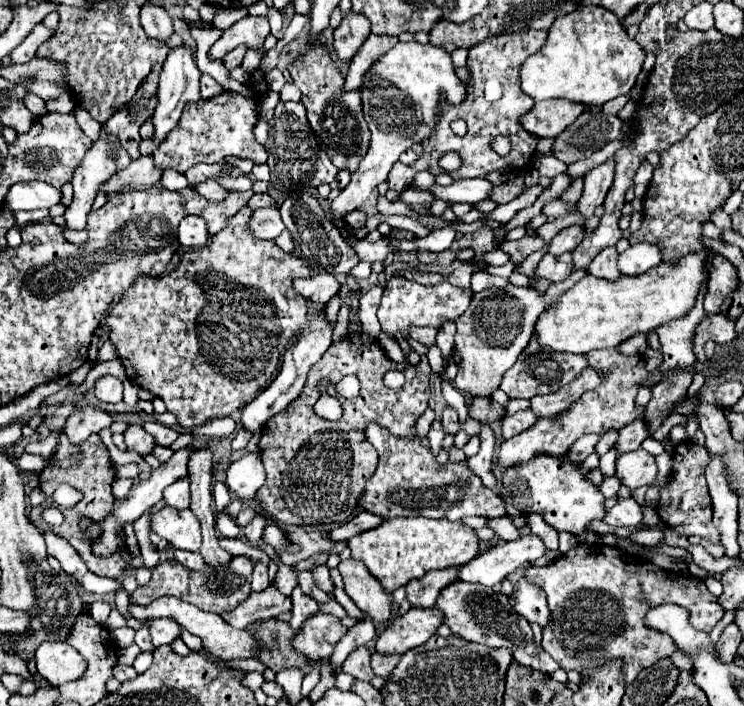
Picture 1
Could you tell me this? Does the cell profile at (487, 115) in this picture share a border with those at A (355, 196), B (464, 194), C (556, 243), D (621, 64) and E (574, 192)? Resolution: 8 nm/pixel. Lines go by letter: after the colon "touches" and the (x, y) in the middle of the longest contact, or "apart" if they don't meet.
A: touches (444, 112)
B: touches (469, 178)
C: apart
D: touches (521, 66)
E: apart

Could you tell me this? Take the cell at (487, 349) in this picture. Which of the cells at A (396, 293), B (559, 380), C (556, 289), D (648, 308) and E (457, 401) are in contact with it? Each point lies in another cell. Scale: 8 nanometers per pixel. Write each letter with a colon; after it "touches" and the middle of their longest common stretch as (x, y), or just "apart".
A: touches (466, 309)
B: touches (515, 361)
C: touches (545, 300)
D: touches (535, 322)
E: touches (457, 388)

